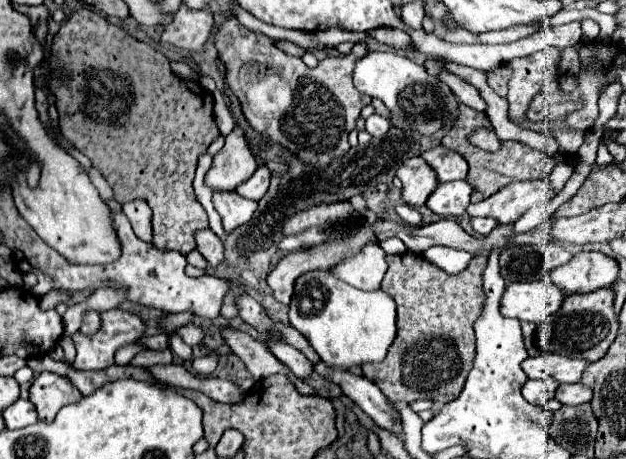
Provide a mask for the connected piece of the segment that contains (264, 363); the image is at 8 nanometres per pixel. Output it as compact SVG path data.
M223 329L221 333L225 337L225 343L229 343L233 353L237 357L241 357L245 367L251 371L255 381L269 377L273 373L287 373L301 393L313 393L313 389L309 385L305 385L301 379L297 379L295 375L291 375L291 371L283 363L275 361L273 353L259 339L253 339L249 333L235 331L235 329Z

